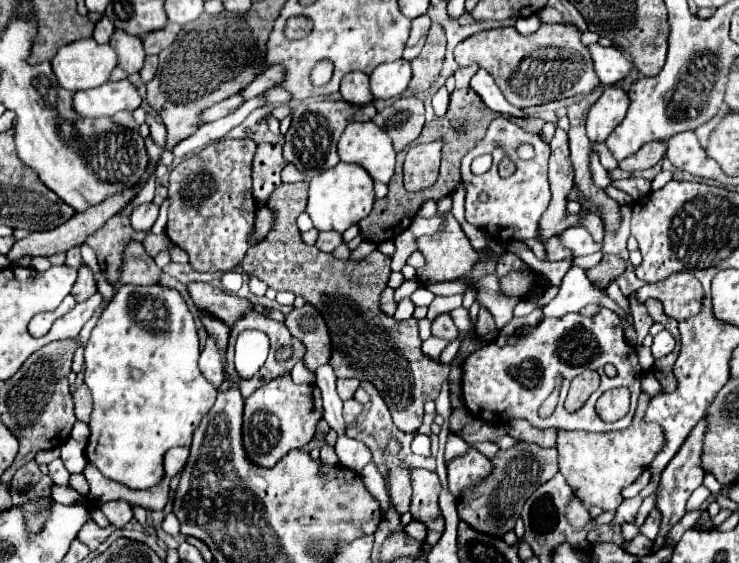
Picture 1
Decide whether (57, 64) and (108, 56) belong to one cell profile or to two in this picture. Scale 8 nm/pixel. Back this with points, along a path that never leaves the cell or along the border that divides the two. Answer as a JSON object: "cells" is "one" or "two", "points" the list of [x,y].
{"cells":"one","points":[[83,65]]}

